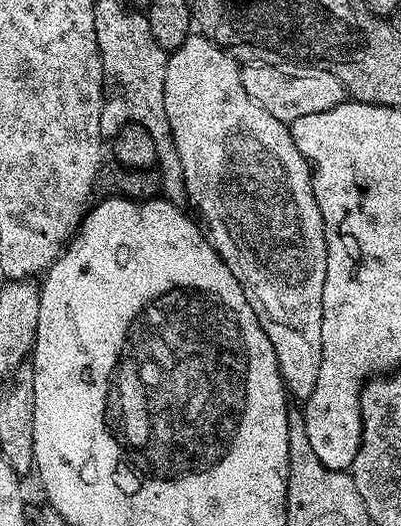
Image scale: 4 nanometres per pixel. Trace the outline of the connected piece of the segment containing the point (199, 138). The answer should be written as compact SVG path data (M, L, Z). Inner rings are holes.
M191 33L190 37L180 44L166 59L164 72L164 112L168 116L168 124L172 132L172 140L176 144L176 152L180 154L180 165L184 168L184 184L187 199L202 213L205 233L214 243L214 250L228 264L232 276L240 284L240 288L250 299L250 306L258 314L268 340L272 340L272 348L276 352L278 367L282 373L282 385L298 400L312 396L312 388L316 388L316 376L320 376L320 356L322 355L322 301L324 300L324 272L326 271L326 241L324 240L324 222L320 216L320 208L314 196L314 180L312 167L306 161L290 135L287 123L276 120L269 112L264 112L248 92L244 92L242 72L233 54L227 54L211 40L202 37L201 33Z

